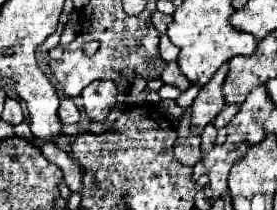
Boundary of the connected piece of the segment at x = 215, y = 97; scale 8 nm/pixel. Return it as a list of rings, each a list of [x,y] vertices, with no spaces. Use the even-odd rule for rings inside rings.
[[[223,64],[215,76],[211,78],[211,82],[207,82],[207,86],[203,86],[199,90],[199,96],[195,98],[193,106],[191,106],[191,132],[193,134],[201,134],[203,128],[213,122],[213,118],[221,112],[221,108],[225,106],[225,98],[221,92],[221,86],[225,82],[229,64]]]

